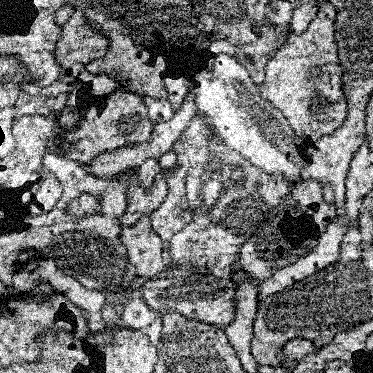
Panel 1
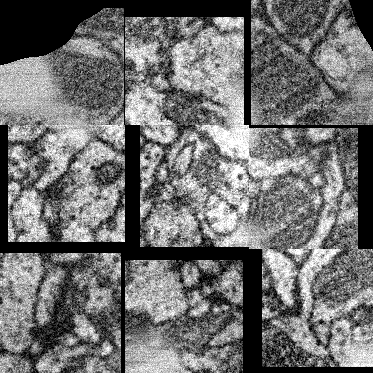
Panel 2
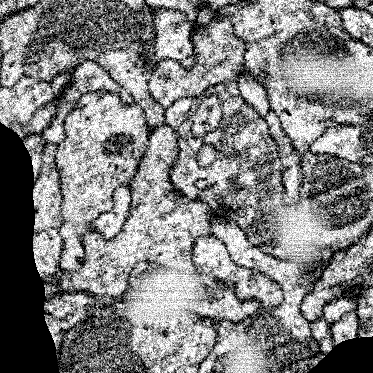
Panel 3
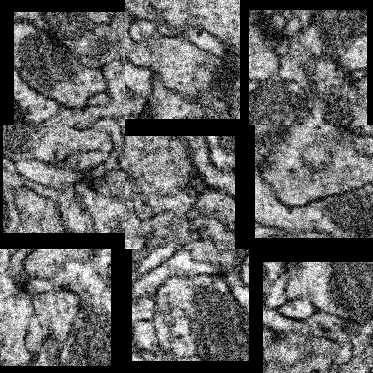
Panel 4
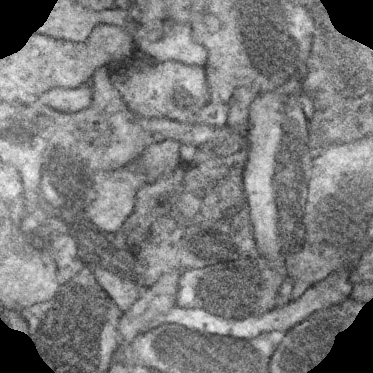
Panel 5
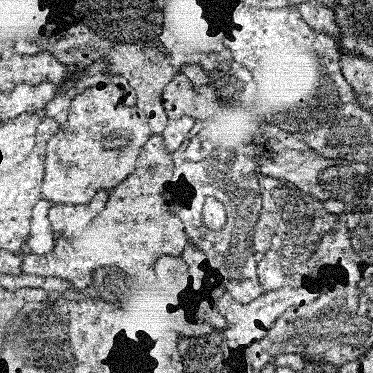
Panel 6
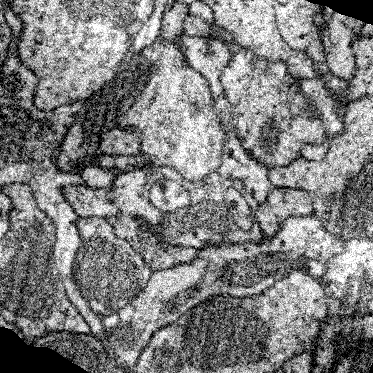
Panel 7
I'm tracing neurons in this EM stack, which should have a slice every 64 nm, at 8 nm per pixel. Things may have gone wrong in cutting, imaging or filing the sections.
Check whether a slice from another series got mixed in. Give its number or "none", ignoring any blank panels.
none

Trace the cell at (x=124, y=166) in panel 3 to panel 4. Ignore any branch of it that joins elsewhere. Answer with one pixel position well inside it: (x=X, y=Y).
(x=227, y=146)

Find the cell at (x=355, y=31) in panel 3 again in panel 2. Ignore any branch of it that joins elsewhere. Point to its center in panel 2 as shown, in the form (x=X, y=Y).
(x=347, y=52)

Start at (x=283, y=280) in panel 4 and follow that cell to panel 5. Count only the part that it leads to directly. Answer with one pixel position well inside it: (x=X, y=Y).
(x=214, y=114)

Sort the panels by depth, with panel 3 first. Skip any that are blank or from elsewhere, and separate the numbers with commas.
3, 6, 7, 2, 5, 1, 4

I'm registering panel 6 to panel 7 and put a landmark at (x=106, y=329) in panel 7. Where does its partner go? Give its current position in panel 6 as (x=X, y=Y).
(x=336, y=202)

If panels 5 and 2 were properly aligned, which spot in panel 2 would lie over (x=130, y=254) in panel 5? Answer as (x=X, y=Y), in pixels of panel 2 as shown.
(x=218, y=303)

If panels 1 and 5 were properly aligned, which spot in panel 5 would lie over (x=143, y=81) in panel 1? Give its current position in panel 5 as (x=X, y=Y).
(x=224, y=79)

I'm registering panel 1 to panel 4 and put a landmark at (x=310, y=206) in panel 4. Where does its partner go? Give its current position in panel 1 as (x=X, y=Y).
(x=348, y=97)

